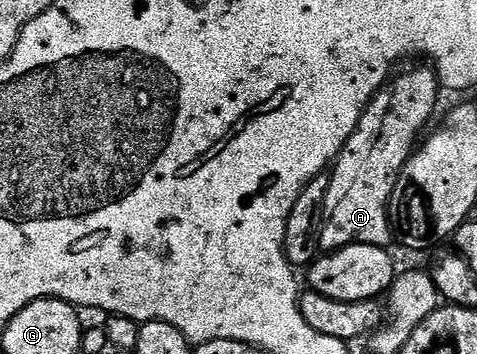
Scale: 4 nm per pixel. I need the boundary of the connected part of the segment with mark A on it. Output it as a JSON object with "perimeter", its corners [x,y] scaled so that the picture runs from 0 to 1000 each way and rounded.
{"perimeter":[[[887,184],[872,186],[866,198],[841,195],[828,215],[816,218],[803,249],[780,274],[771,302],[763,308],[763,322],[751,339],[734,395],[725,395],[725,407],[704,438],[692,480],[692,531],[683,542],[679,607],[671,636],[673,709],[715,706],[721,695],[742,689],[813,701],[820,698],[820,684],[826,684],[818,602],[822,534],[830,525],[834,486],[855,466],[855,452],[868,432],[868,415],[874,410],[872,387],[878,384],[881,364],[904,339],[906,319],[914,311],[914,274],[927,266],[912,195],[904,184]]]}

